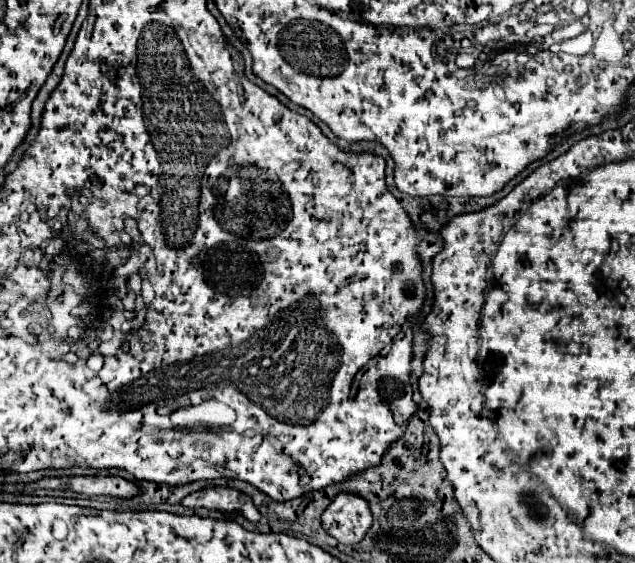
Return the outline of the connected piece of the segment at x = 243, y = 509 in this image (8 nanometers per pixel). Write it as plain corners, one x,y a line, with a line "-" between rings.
207,487
201,491
193,491
181,501
181,505
183,507
221,509
221,511
239,511
253,523
257,523
261,519
261,513
253,505
251,497
247,493
241,493
231,487

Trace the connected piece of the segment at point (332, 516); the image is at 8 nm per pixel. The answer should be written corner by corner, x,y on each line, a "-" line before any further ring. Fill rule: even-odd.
339,493
325,509
321,521
323,529
339,543
353,545
361,541
367,529
371,527
371,509
363,497

